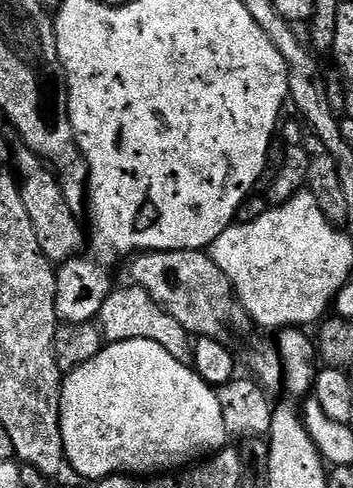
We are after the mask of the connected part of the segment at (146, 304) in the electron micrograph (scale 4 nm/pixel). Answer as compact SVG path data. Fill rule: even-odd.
M128 285L122 291L110 290L109 295L103 301L101 314L99 316L99 326L106 344L122 343L132 339L142 339L143 341L155 341L155 345L163 345L171 357L180 363L192 364L193 343L189 332L161 308L152 297L144 291L142 287Z

